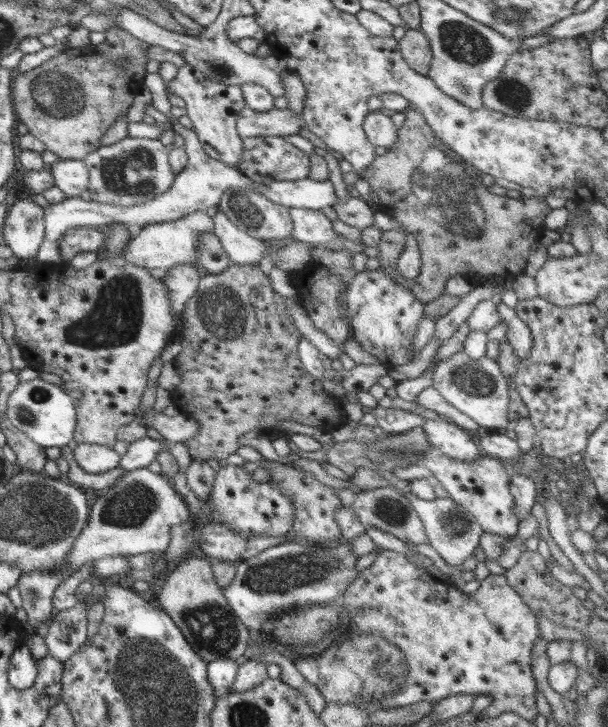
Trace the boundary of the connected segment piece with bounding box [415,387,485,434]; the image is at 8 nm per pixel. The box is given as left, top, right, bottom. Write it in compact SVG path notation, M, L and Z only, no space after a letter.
M433 387L422 390L415 399L415 402L428 410L437 412L442 418L451 421L454 425L457 425L466 432L477 431L479 434L485 432L472 418L465 416L462 412L459 412L446 402L441 394Z

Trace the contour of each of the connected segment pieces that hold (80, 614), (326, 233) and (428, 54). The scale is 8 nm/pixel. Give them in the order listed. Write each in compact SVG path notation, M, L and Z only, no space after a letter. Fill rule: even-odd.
M78 601L72 608L55 611L54 619L47 624L46 634L43 635L48 654L62 662L68 660L72 653L78 651L88 640L87 622L87 603L85 601Z
M291 208L288 212L292 218L292 237L296 241L321 246L334 241L340 235L334 229L335 223L320 211Z
M406 29L403 38L398 41L401 58L409 68L418 74L427 75L433 55L428 37L420 29Z

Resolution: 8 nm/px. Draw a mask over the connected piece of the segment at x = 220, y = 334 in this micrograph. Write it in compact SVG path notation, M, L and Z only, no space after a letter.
M231 263L226 267L226 270L218 274L201 273L198 281L198 290L188 299L184 310L181 314L181 330L182 330L182 346L181 354L174 358L174 364L178 374L181 376L179 387L172 393L174 402L178 405L181 415L187 420L194 420L199 426L199 434L196 438L188 440L183 444L186 445L190 452L192 460L203 461L208 459L216 459L218 462L224 461L230 455L237 452L238 447L242 445L238 442L238 438L246 433L254 430L259 433L259 429L268 429L268 433L279 433L279 427L276 421L296 421L300 424L314 426L320 430L332 433L338 428L346 425L348 419L345 416L345 411L341 409L338 399L323 389L322 381L316 380L310 376L310 373L304 368L298 352L298 343L301 338L296 330L296 326L292 324L286 304L285 298L272 289L270 277L264 268L260 266L238 266L236 263Z

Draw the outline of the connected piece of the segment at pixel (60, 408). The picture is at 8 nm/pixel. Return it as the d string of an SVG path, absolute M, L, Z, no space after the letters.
M36 378L17 384L8 401L6 418L35 444L46 448L62 448L73 440L76 431L76 410L70 396L52 382Z

